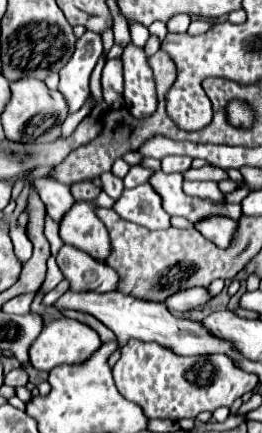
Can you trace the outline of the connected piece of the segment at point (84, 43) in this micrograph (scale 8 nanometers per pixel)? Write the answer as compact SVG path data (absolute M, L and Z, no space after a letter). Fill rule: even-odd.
M85 31L83 37L77 39L75 53L67 61L67 65L59 71L59 91L67 97L71 105L71 113L79 111L89 97L89 77L95 69L99 57L103 55L101 35L93 31Z

